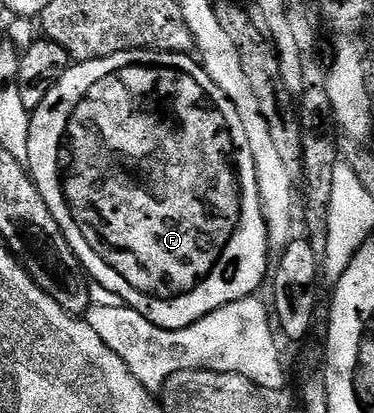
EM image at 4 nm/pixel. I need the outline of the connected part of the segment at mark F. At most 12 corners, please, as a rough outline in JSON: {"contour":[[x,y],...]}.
{"contour":[[193,56],[71,64],[28,172],[156,327],[272,265],[248,135]]}

